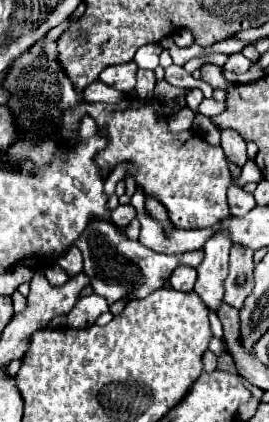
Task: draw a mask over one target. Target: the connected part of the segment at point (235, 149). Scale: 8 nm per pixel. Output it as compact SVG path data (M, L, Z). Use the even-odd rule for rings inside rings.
M235 129L221 131L220 145L229 161L241 168L245 165L245 161L247 161L247 147L245 147L243 137Z

